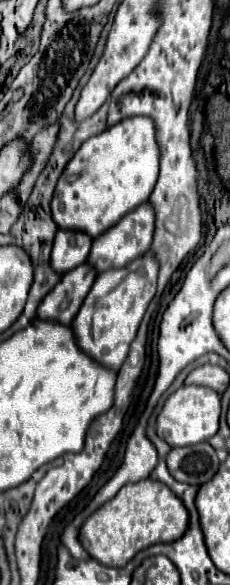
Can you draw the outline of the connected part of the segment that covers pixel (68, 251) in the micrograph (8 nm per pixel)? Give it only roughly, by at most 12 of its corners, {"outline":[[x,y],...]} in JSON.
{"outline":[[58,231],[50,263],[66,273],[88,259],[92,237]]}

